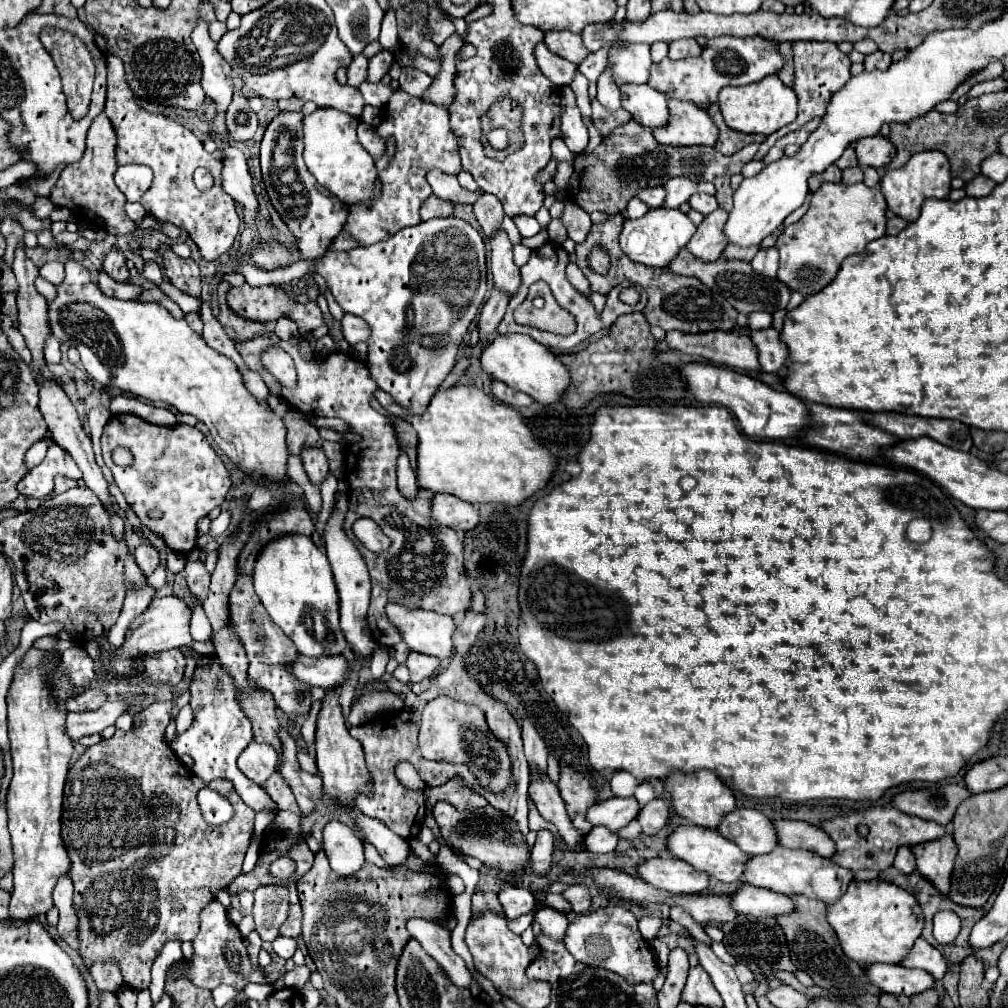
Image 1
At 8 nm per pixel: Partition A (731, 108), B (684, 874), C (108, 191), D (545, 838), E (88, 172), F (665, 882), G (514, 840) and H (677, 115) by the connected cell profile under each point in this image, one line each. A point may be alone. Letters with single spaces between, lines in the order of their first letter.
A
B F
C E
D
G
H

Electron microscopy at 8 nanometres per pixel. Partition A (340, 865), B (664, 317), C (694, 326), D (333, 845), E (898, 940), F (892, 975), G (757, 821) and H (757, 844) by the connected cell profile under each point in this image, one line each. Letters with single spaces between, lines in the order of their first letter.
A D
B C
E
F
G H

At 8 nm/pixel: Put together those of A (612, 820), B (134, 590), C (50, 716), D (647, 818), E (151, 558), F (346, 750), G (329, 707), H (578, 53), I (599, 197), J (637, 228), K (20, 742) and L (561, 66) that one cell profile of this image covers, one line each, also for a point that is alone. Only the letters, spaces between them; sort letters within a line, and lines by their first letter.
A
B
C K
D
E
F G
H
I
J
L

